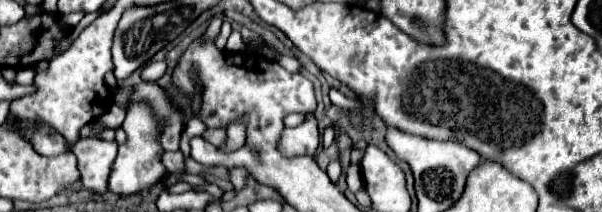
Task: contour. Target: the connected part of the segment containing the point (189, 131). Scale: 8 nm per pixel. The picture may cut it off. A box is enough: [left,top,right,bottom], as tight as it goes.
[180,117,206,157]

